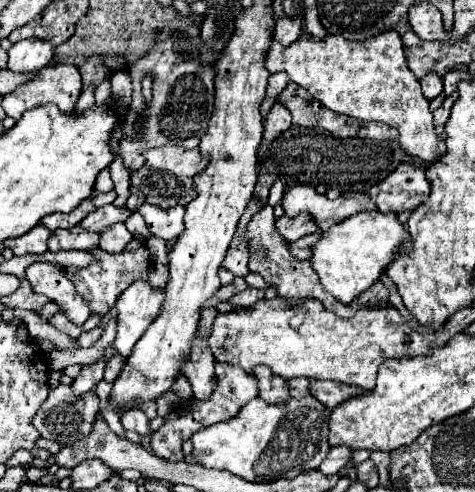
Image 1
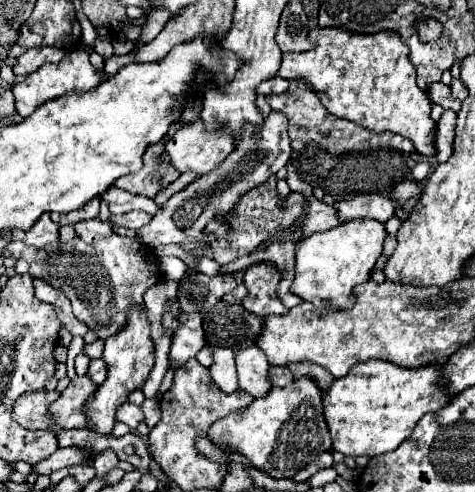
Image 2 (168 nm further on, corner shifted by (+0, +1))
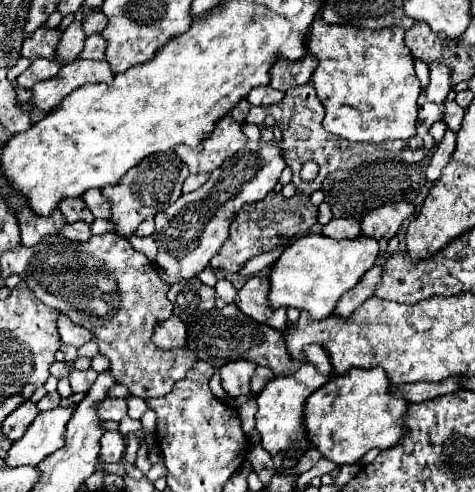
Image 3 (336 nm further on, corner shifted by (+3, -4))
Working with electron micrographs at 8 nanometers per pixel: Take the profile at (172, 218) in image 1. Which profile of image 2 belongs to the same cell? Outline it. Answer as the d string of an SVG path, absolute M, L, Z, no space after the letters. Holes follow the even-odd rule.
M116 187L106 189L106 193L100 193L100 197L108 203L108 209L110 209L112 215L128 213L128 211L134 211L134 209L146 211L148 215L156 215L158 209L160 209L152 199L142 197L142 195L130 195L128 191L122 191L122 189L116 189Z

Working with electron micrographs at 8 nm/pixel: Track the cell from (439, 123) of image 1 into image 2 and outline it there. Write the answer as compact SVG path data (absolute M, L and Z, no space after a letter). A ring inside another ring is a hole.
M444 111L442 119L438 121L438 137L436 137L436 159L438 163L446 163L452 155L452 143L454 143L454 127L456 127L456 113Z

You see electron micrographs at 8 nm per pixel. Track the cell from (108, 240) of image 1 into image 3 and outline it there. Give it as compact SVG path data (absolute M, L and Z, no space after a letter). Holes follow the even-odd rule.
M75 222L75 224L65 224L63 230L61 230L61 236L69 238L69 240L83 242L83 240L91 238L93 234L91 234L91 228L89 228L87 222Z

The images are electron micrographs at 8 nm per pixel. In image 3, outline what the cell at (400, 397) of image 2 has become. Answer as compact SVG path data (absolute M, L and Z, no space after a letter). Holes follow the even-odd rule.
M351 368L311 394L305 406L307 432L313 438L313 446L325 458L337 466L355 464L367 450L389 450L409 436L409 428L401 422L407 410L407 398L393 394L393 384L383 368Z

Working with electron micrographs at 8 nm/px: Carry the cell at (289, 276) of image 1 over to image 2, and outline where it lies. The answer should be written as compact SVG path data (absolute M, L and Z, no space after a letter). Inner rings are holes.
M258 263L244 271L244 285L248 295L242 305L260 317L286 315L288 307L276 297L276 287L280 283L280 271L270 263Z

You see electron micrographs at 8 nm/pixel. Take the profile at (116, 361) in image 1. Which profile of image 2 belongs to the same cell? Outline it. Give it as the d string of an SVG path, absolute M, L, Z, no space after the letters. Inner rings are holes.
M92 359L86 375L88 375L96 385L102 385L102 381L106 379L106 363L104 363L102 359Z

